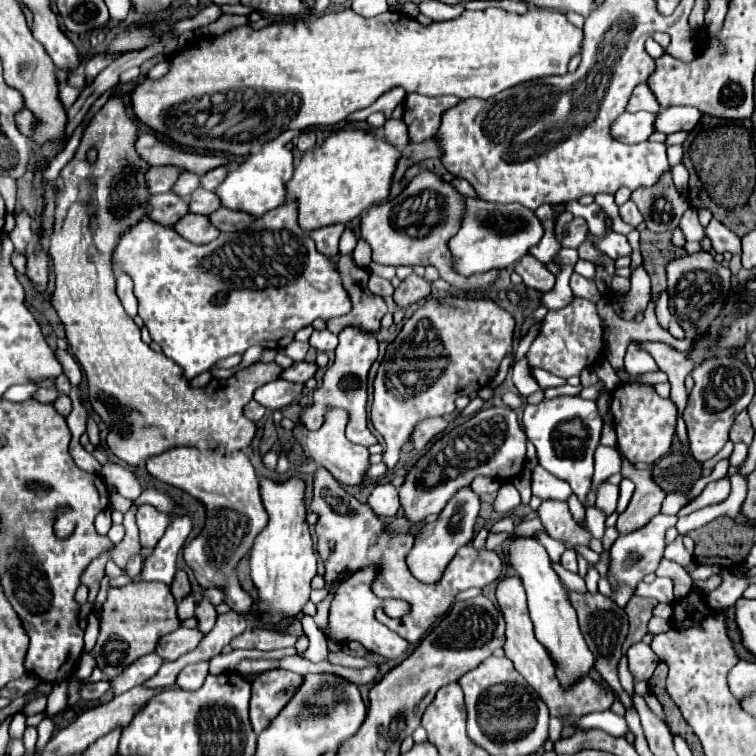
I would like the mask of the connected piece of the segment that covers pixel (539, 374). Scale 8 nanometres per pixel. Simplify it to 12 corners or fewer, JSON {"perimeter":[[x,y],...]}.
{"perimeter":[[530,368],[530,374],[542,390],[564,386],[566,380],[552,376],[542,368]]}

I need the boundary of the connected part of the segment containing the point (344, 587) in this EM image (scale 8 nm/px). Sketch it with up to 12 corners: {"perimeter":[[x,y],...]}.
{"perimeter":[[378,566],[340,582],[322,632],[396,660],[410,644],[374,618]]}

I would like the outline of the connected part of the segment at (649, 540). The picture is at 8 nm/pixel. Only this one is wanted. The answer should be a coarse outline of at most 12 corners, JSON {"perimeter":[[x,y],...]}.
{"perimeter":[[658,514],[612,546],[598,592],[626,604],[656,572],[678,516]]}

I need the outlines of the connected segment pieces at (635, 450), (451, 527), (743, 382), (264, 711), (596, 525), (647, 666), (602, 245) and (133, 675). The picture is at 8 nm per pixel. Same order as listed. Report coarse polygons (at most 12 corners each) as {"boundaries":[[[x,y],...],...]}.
{"boundaries":[[[654,390],[612,394],[618,448],[654,464],[674,438],[676,406]],[[458,490],[422,526],[406,558],[420,582],[438,582],[472,540],[480,498]],[[738,358],[692,370],[684,410],[690,452],[714,458],[754,396]],[[270,670],[252,680],[250,722],[260,734],[294,698],[302,676]],[[586,510],[586,528],[598,540],[604,536],[602,512]],[[644,642],[626,652],[634,682],[652,676],[658,656]],[[614,230],[588,234],[592,246],[610,258],[628,256],[630,244]],[[156,654],[134,660],[110,678],[118,696],[154,676],[162,660]]]}

